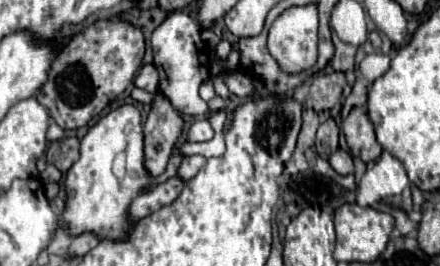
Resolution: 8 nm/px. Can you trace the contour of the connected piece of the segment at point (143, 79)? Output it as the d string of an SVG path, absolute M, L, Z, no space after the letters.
M147 64L139 70L137 78L135 78L135 86L137 88L143 88L147 92L157 92L157 86L159 86L159 74L155 70L153 64Z

